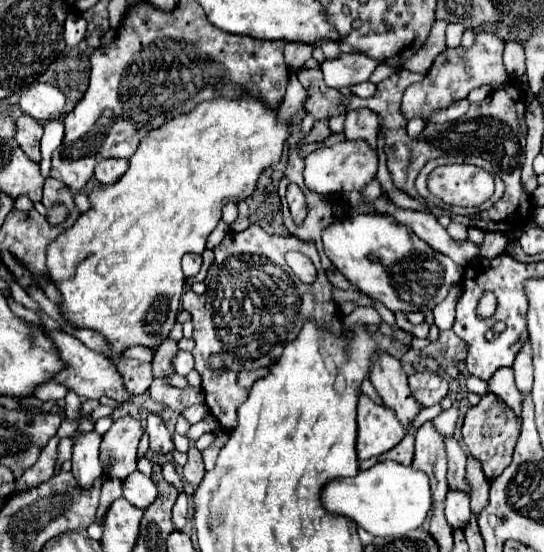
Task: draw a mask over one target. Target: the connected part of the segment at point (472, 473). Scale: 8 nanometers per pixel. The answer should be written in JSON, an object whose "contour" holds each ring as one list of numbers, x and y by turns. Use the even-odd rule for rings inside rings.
{"contour":[[470,456,468,458,468,464,466,464,466,478,472,486,472,514,480,514,486,506,488,506,488,480,484,478,482,470,480,470,480,464,474,462,474,458]]}

